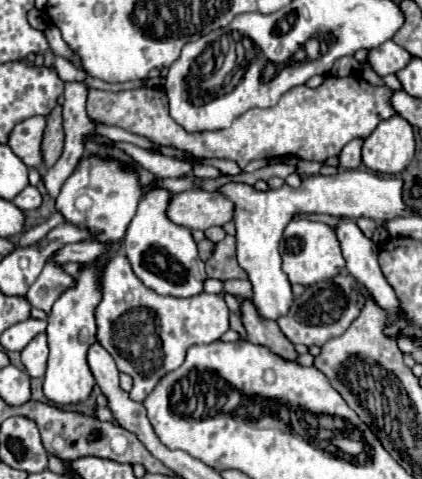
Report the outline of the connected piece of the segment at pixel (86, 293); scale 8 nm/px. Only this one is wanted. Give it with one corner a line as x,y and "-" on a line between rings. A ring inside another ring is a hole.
105,256
93,260
91,264
83,264
79,274
73,276
75,280
73,286
67,288
51,308
47,320
49,362
47,362
43,392
57,406
85,400
95,386
95,380
87,364
87,350
89,346
95,344
95,334
97,334
95,308
101,302
101,280
103,280
105,264
107,264

